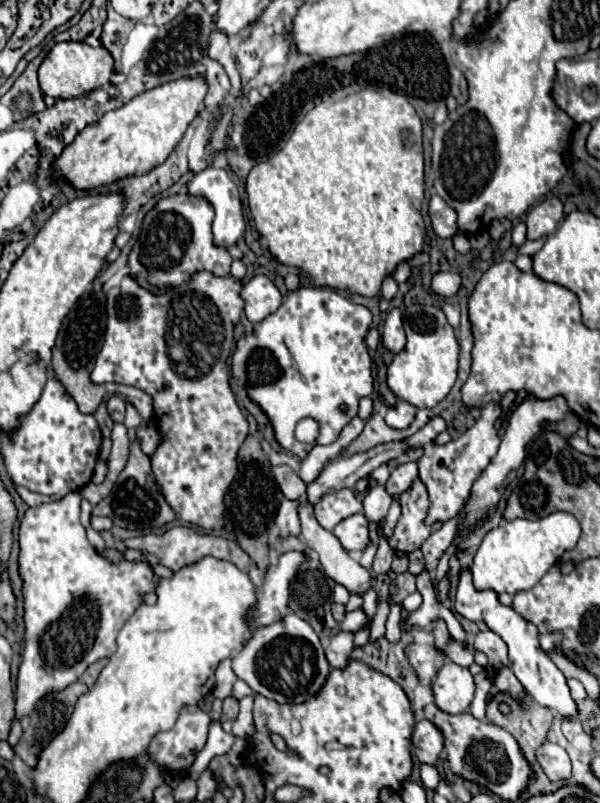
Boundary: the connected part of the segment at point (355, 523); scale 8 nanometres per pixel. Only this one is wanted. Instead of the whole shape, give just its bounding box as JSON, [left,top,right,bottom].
[334,514,370,552]

